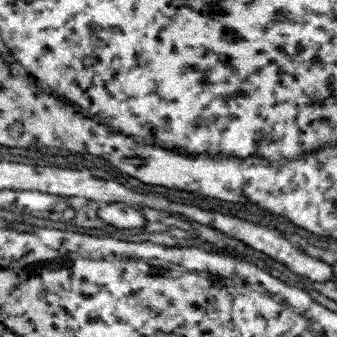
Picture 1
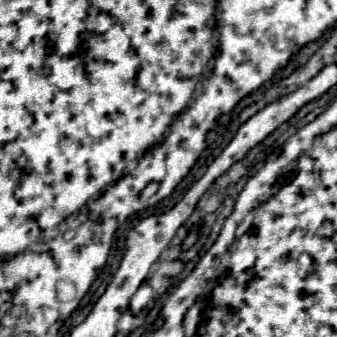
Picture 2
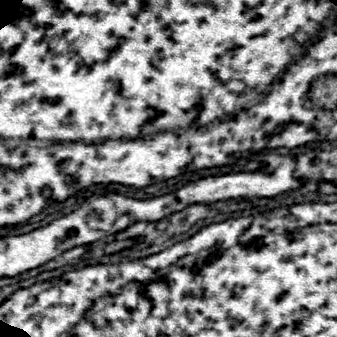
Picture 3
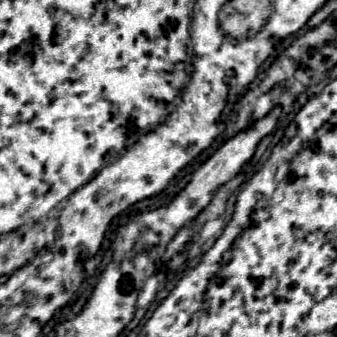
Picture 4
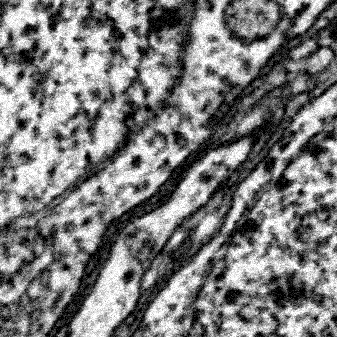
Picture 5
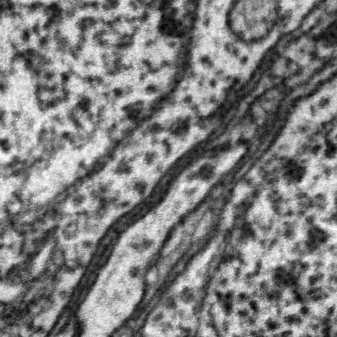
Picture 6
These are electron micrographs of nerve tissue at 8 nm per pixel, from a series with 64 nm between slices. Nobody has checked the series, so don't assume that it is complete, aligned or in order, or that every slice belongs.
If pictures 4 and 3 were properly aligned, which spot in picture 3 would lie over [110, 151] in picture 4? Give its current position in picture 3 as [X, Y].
[126, 125]

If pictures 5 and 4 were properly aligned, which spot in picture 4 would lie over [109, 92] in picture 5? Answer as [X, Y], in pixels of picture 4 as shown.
[114, 93]

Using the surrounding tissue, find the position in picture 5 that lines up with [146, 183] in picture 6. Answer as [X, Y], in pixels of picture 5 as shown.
[147, 183]

